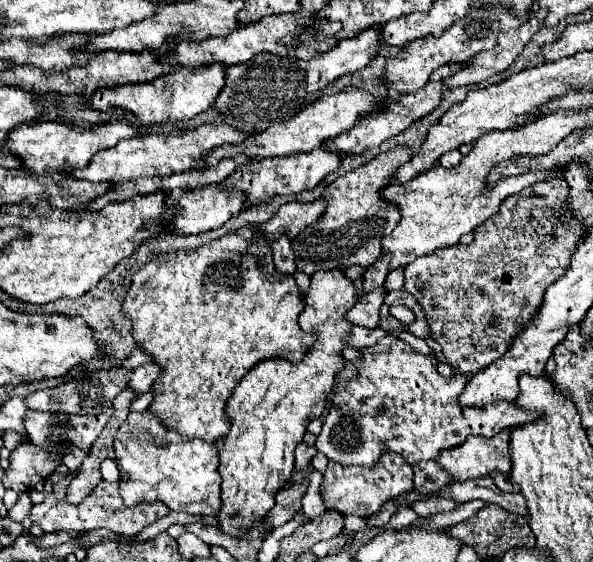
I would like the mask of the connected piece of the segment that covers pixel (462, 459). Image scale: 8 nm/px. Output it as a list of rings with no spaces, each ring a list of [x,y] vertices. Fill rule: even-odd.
[[[504,428],[492,438],[470,436],[458,448],[450,448],[438,454],[438,464],[454,476],[454,482],[466,482],[484,478],[490,472],[498,470],[502,474],[510,472],[510,454],[508,454],[510,428]]]

